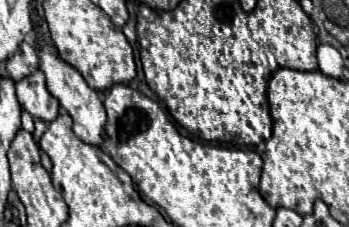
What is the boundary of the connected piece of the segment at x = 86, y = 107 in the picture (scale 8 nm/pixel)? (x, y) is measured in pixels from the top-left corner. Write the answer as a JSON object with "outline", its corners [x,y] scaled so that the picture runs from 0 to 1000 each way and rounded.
{"outline":[[[103,132],[103,159],[109,159],[109,185],[115,185],[115,308],[132,326],[132,370],[138,370],[138,396],[172,441],[172,467],[195,485],[195,502],[206,511],[212,529],[212,590],[246,626],[246,634],[264,634],[264,643],[292,643],[292,617],[298,617],[298,555],[304,555],[304,485],[281,432],[281,405],[264,396],[241,344],[229,335],[229,317],[206,291],[195,291],[189,273],[172,273],[172,256],[160,256],[160,229],[155,229],[155,203],[143,176],[132,176],[132,159]]]}

